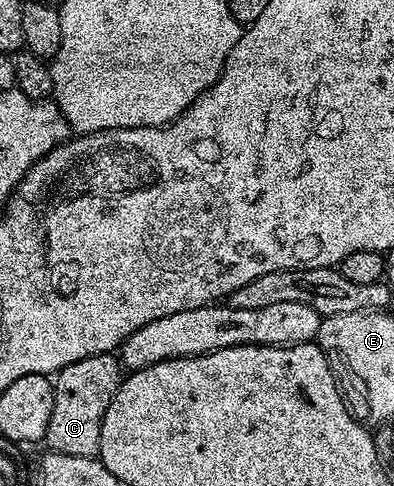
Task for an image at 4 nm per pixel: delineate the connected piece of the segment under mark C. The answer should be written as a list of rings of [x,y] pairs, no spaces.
[[[103,352],[70,362],[62,371],[55,373],[54,410],[50,410],[50,426],[46,426],[45,445],[58,454],[96,456],[102,438],[102,418],[114,398],[122,379],[122,361],[119,355]]]

